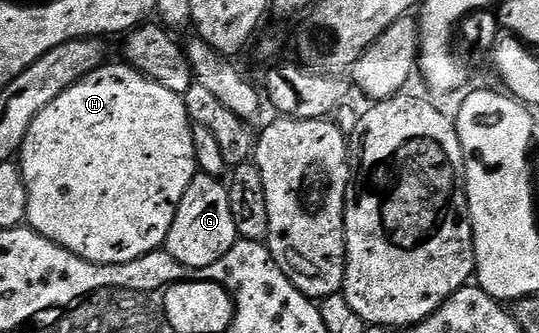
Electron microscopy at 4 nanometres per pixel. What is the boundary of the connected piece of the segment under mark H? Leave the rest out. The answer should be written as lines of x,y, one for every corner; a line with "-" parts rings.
107,62
88,72
78,79
70,88
64,89
54,101
48,101
40,113
28,125
28,131
18,148
16,162
22,170
24,185
28,189
26,223
36,233
48,237
56,245
76,253
89,263
131,263
145,255
151,255
165,244
168,229
172,229
172,221
176,217
176,209
188,189
194,176
199,174
196,157
192,149
192,124
186,112
186,100
183,96
172,93
172,89
164,89
156,81
142,75
137,69
125,62

